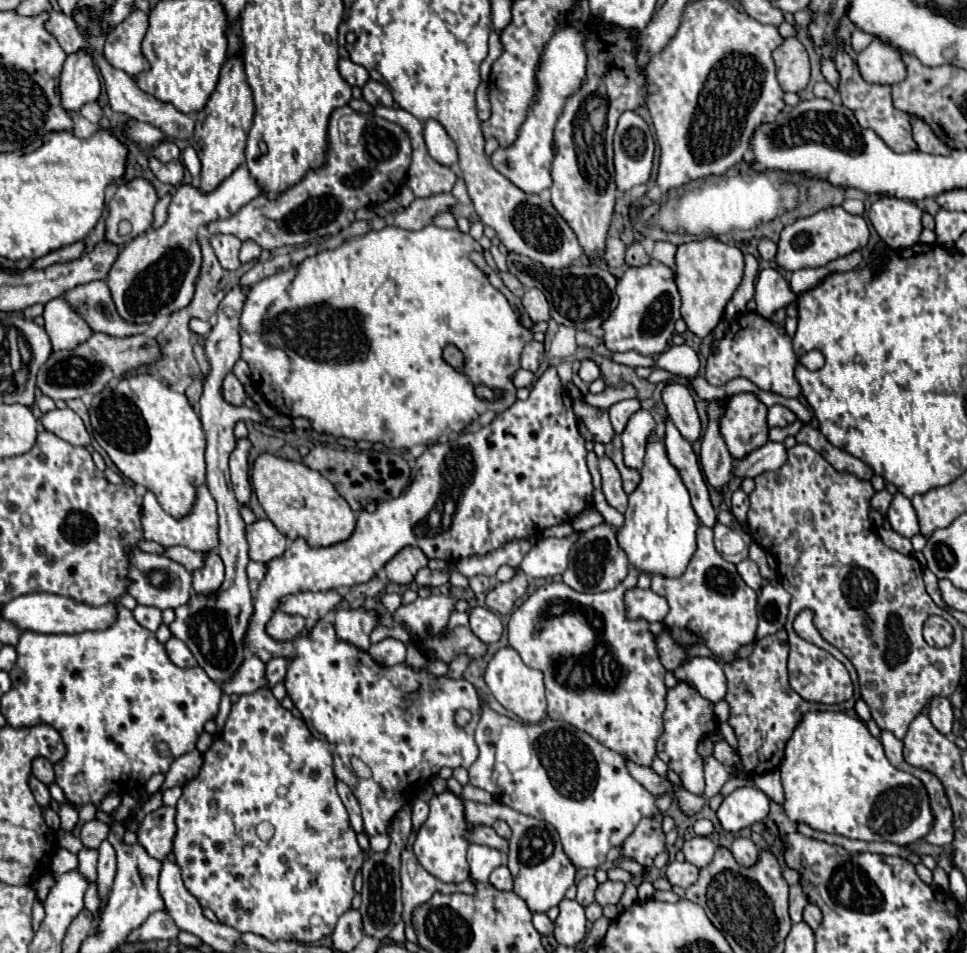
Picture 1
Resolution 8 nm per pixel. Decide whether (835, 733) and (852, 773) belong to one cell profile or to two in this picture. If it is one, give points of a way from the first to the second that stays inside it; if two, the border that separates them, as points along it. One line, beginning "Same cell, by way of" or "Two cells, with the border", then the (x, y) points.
Same cell, by way of (854, 761)

